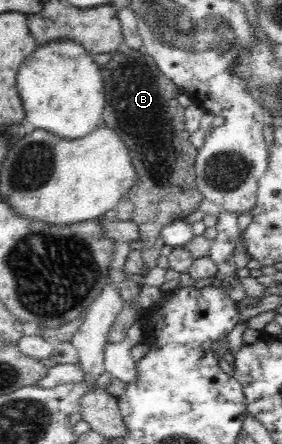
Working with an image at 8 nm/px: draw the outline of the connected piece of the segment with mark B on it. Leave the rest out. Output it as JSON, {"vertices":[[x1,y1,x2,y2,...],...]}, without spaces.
{"vertices":[[123,46,108,63,101,65,100,75,105,95,103,123,116,129,126,144,135,169,134,185,122,198,134,204,129,220,139,225,139,238,144,244,141,252,146,264,142,275,145,276,157,266,157,259,165,246,162,229,200,207,203,197,196,185,197,148,184,127,185,109,178,101,182,89,161,73,149,55]]}

